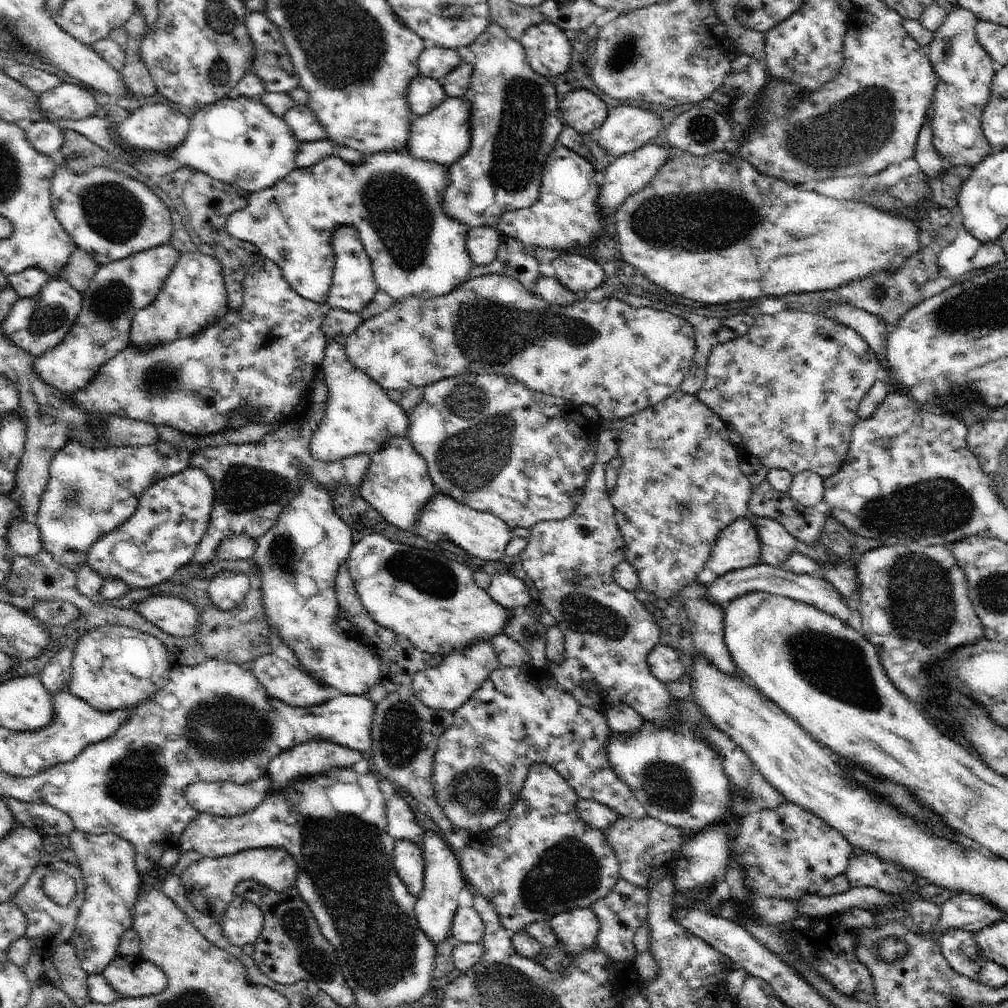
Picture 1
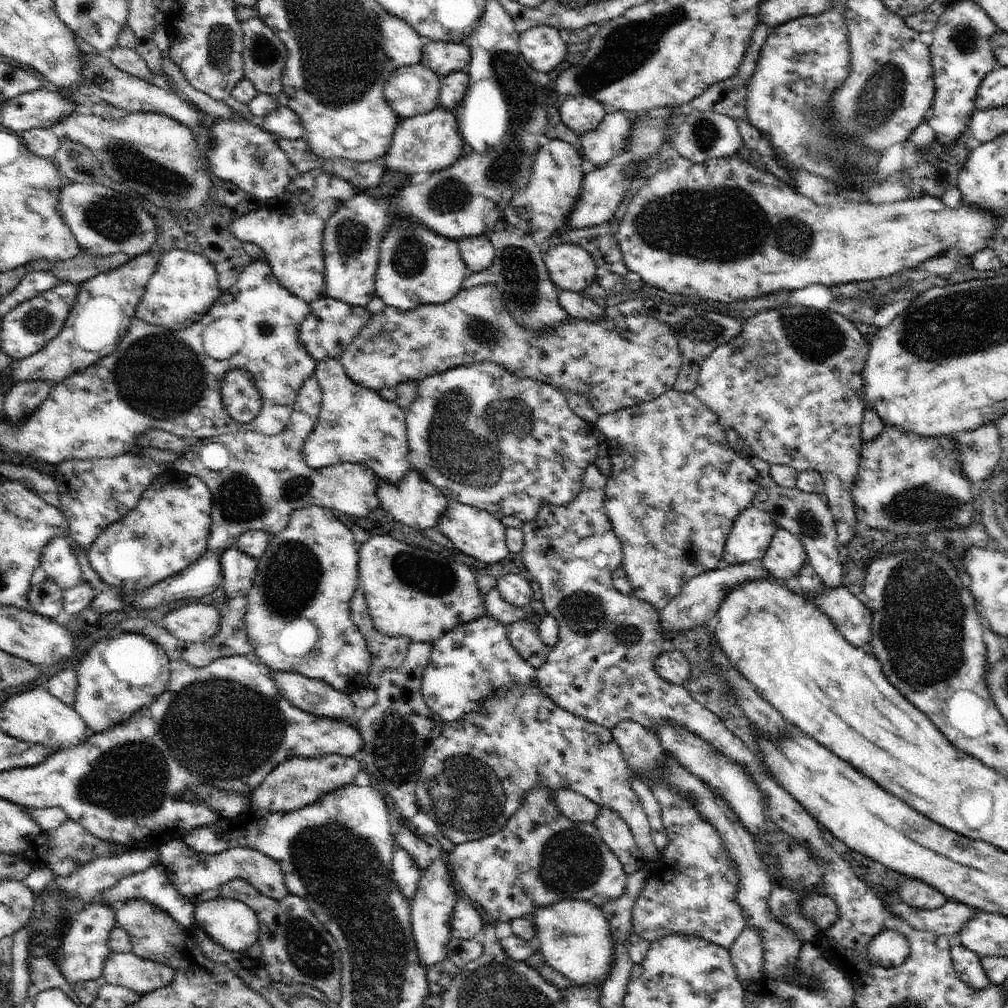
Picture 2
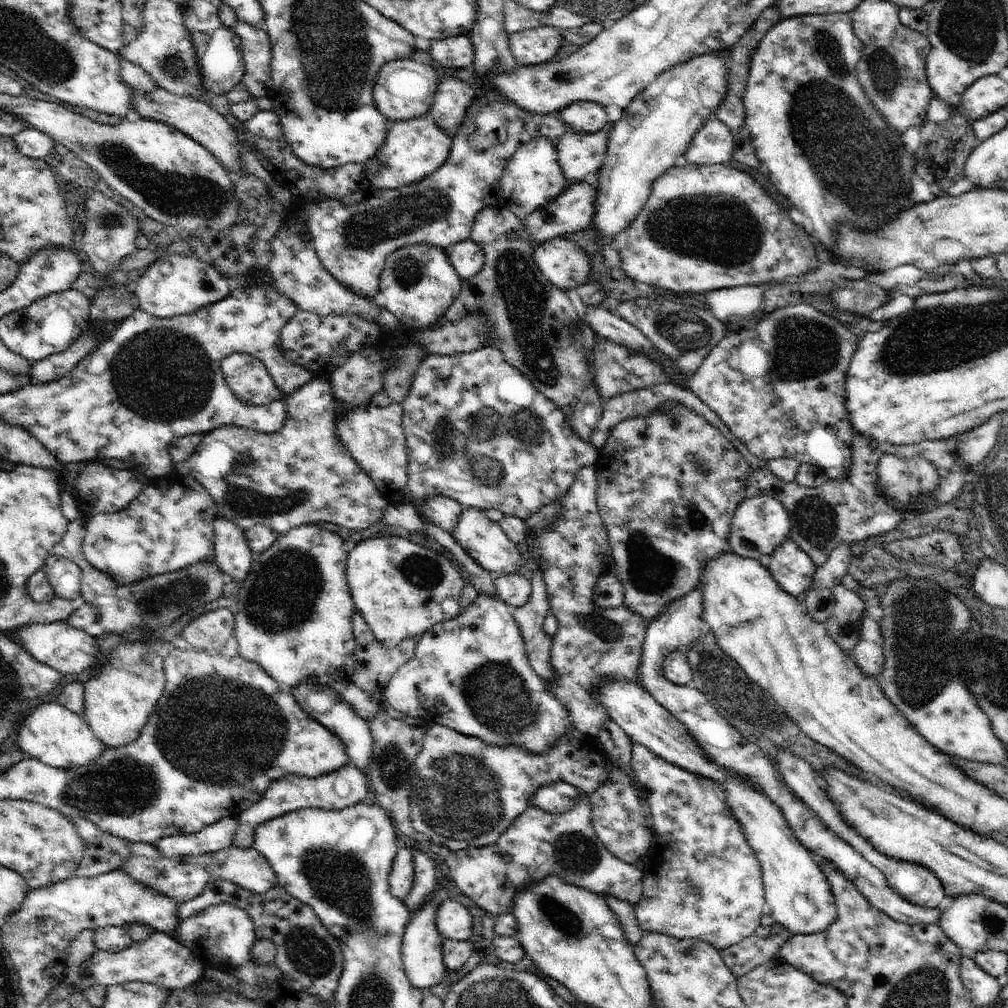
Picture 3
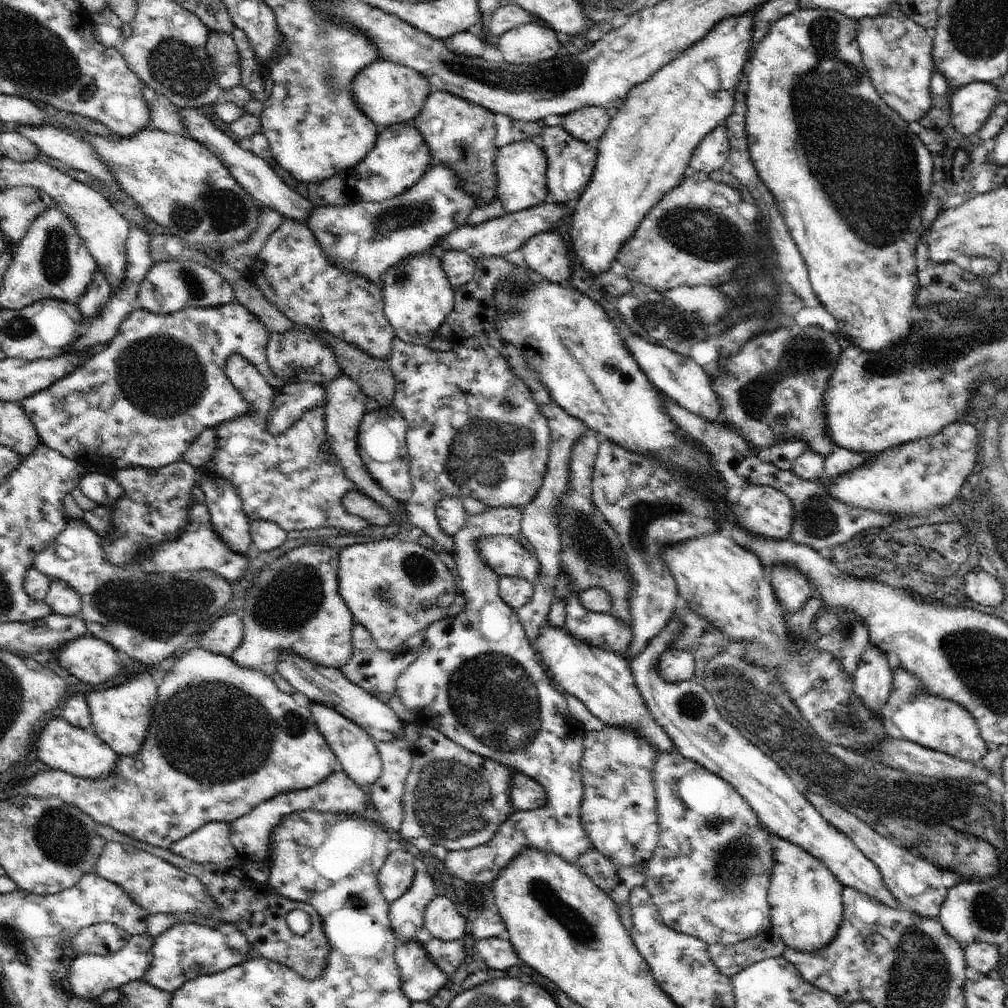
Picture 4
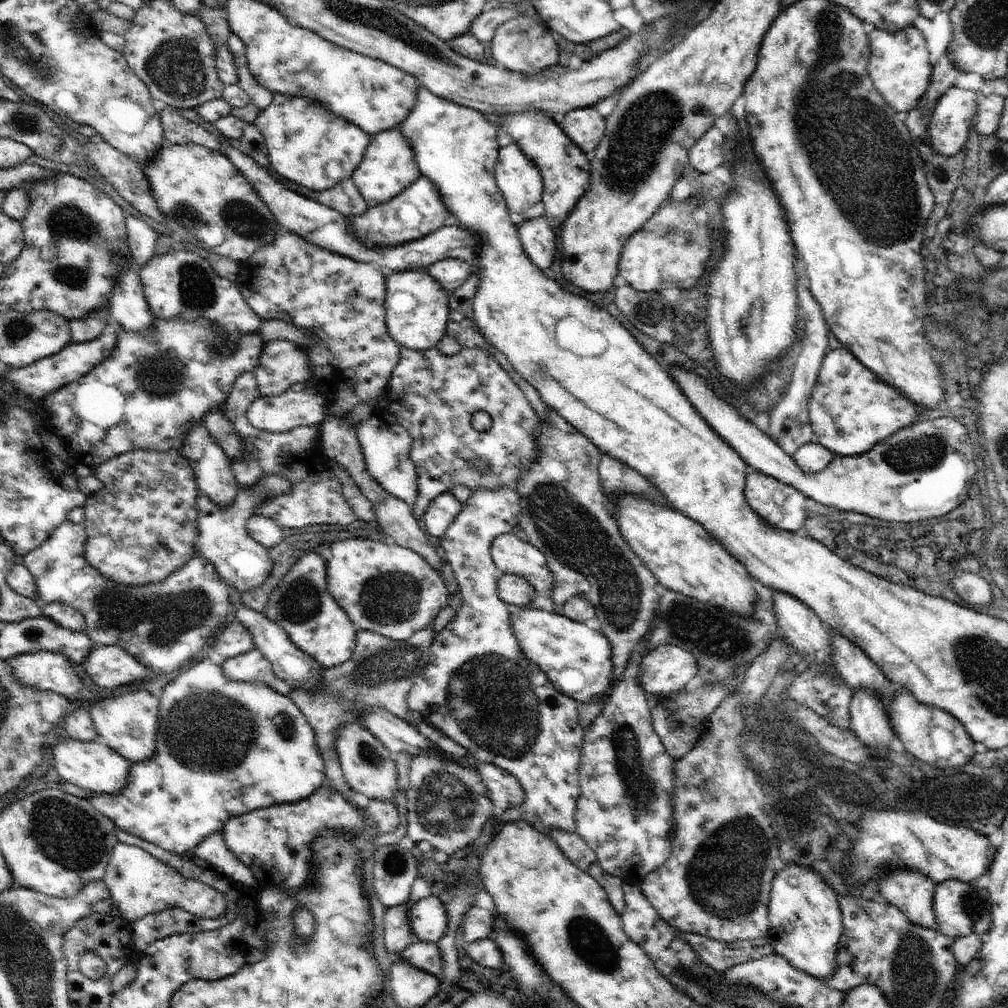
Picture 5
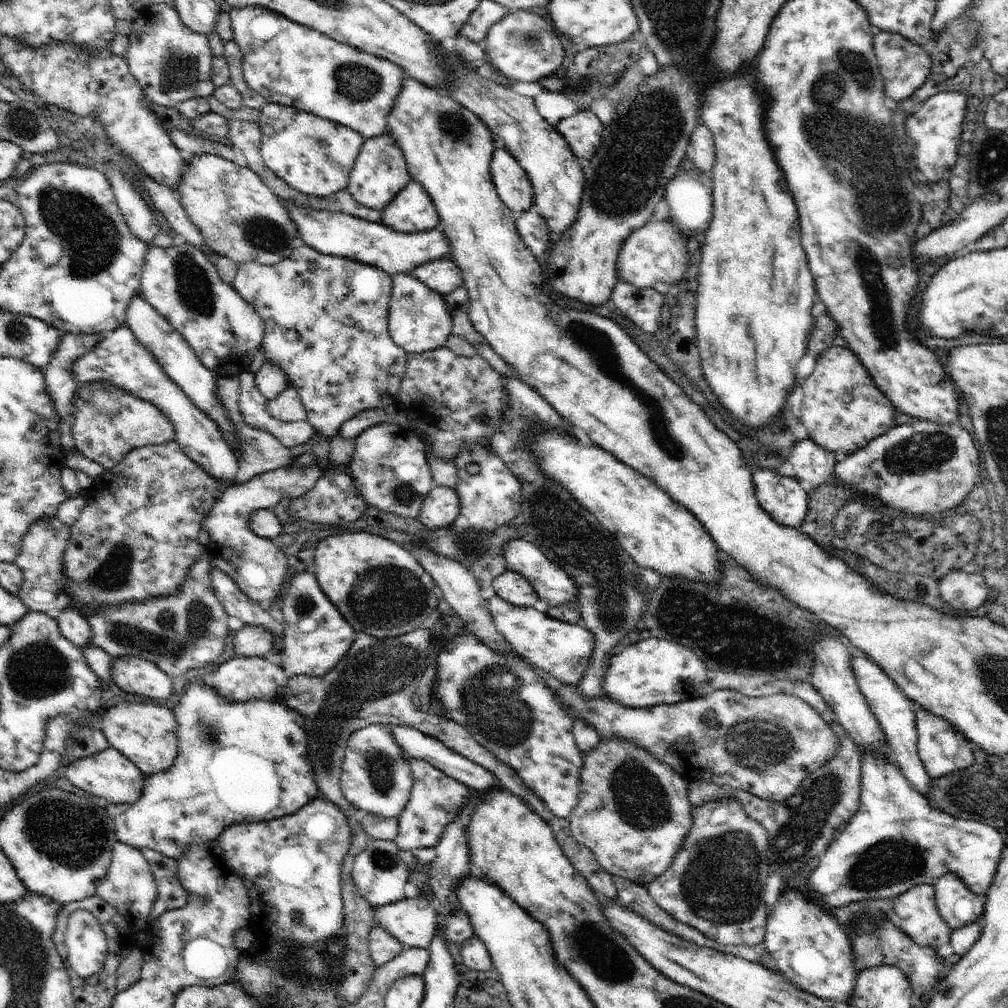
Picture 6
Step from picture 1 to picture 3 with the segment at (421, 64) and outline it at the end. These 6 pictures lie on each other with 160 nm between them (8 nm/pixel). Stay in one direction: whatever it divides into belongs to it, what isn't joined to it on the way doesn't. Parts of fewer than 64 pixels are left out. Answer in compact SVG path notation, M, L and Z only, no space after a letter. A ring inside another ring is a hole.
M467 35L433 40L428 52L433 61L452 71L472 66L474 62L474 49Z

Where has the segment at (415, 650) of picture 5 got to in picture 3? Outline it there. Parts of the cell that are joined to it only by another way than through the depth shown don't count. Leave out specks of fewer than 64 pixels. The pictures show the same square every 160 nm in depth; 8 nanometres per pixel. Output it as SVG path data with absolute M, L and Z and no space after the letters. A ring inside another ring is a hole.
M355 610L351 619L355 638L354 654L356 662L350 682L367 693L370 690L374 690L374 688L379 688L381 692L384 692L386 685L392 680L392 677L398 672L398 669L414 656L415 648L420 637L404 639L398 646L388 648L385 644L376 640L374 633L370 630L361 612Z

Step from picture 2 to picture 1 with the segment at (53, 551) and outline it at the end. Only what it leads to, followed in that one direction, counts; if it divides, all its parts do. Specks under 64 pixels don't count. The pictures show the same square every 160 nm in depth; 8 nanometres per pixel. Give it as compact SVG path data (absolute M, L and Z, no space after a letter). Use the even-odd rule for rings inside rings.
M14 517L8 525L5 537L14 554L31 557L43 549L38 526L26 519Z

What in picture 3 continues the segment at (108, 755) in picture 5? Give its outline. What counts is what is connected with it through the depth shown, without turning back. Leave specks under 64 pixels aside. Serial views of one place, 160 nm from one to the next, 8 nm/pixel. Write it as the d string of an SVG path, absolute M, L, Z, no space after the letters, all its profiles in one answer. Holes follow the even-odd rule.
M57 700L36 707L17 726L16 742L26 755L58 768L88 764L106 747L82 716L64 708Z

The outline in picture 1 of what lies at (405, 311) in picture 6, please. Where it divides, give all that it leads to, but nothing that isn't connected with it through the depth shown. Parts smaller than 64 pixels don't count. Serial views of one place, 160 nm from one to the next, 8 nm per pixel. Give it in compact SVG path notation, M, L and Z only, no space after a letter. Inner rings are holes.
M406 149L365 155L358 164L350 164L339 156L327 156L309 167L296 167L276 184L250 193L248 204L228 217L226 230L237 239L255 244L263 258L273 260L282 269L288 284L308 300L325 301L335 269L333 234L348 225L357 232L369 256L379 290L396 301L409 296L441 297L466 282L474 267L467 249L471 228L452 218L443 207L446 189L451 183L449 168L414 158Z

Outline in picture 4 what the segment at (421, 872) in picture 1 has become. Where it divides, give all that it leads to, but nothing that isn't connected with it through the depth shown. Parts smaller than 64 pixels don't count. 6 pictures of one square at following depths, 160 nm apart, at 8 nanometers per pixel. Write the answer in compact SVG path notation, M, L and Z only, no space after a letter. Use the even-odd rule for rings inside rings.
M403 850L392 851L386 857L377 878L384 898L393 903L412 886L415 875L412 853Z

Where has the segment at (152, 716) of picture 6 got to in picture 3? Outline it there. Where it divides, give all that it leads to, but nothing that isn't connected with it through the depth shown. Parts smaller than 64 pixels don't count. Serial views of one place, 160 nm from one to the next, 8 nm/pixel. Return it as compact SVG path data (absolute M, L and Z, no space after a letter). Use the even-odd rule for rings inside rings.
M146 642L122 643L108 651L109 662L102 666L101 673L83 684L85 694L85 709L83 718L92 732L105 746L119 747L134 742L140 731L148 722L149 716L156 710L157 702L165 689L166 677L163 669L165 655L154 650Z

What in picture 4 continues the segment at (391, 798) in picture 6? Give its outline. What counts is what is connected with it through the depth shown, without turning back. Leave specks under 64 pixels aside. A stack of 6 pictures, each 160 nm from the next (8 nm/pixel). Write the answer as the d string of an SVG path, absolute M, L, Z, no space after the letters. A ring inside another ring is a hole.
M310 703L309 709L316 721L319 731L325 736L326 742L334 751L337 759L342 764L343 771L361 787L367 789L381 774L382 761L378 752L377 740L370 736L361 726L353 720L342 716L334 708L320 703Z

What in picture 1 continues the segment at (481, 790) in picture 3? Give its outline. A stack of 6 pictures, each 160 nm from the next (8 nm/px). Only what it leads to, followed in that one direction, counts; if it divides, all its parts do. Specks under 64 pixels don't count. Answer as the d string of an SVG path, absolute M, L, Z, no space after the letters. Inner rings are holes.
M530 662L521 667L498 667L453 715L452 726L437 742L433 781L437 801L455 827L468 829L472 834L492 830L506 820L518 800L528 771L536 763L546 763L560 773L581 799L599 802L627 819L647 816L630 787L614 774L608 762L605 748L611 730L605 713L596 707L582 706L556 682L546 665L535 667Z

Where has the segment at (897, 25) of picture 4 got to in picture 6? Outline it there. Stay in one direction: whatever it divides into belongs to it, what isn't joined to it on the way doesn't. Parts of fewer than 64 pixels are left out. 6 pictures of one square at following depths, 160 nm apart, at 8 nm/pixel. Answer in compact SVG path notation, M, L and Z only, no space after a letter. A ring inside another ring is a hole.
M875 30L873 49L876 53L880 74L883 76L884 94L897 103L910 98L910 95L924 84L926 77L930 74L931 55L924 50L924 46L915 40L898 33Z

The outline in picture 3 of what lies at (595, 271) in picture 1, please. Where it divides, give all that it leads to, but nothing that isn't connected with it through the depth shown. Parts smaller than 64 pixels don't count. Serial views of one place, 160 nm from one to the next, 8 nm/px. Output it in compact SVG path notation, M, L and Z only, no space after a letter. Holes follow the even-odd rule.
M564 236L538 244L533 255L542 274L563 291L576 289L589 279L590 259L574 241Z

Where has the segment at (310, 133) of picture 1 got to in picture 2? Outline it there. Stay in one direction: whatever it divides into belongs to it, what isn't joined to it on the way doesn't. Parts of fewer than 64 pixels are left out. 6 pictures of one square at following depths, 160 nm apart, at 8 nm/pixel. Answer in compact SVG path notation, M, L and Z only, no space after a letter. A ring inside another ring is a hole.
M278 105L262 118L262 126L282 139L302 139L304 127L299 114L292 107Z

